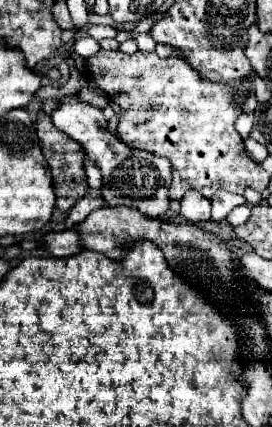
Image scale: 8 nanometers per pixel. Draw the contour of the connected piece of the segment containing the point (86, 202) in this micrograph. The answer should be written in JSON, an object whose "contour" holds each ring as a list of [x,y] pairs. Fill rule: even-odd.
{"contour":[[[88,190],[88,194],[78,200],[78,204],[70,210],[68,218],[64,220],[66,228],[74,228],[76,224],[80,224],[82,220],[86,220],[86,216],[92,212],[92,210],[98,210],[104,206],[104,198],[98,194],[98,190]]]}

